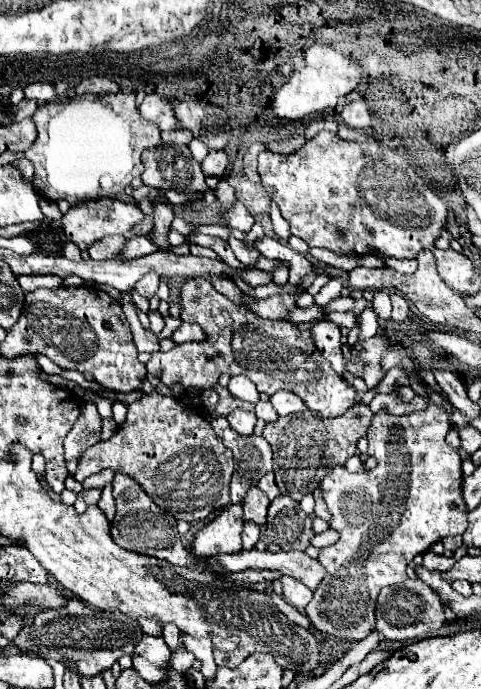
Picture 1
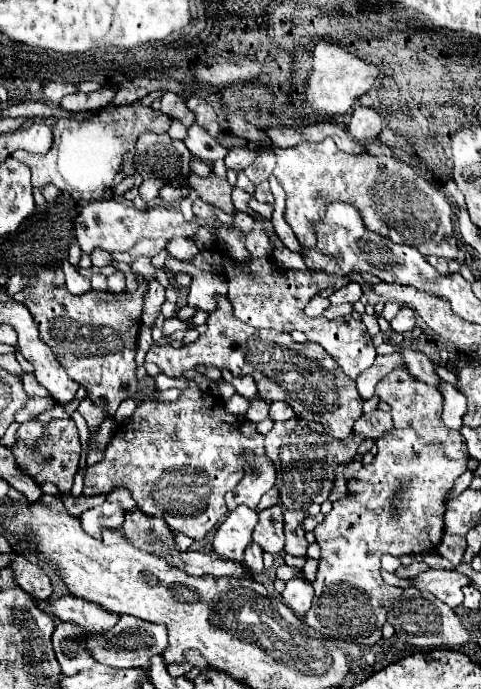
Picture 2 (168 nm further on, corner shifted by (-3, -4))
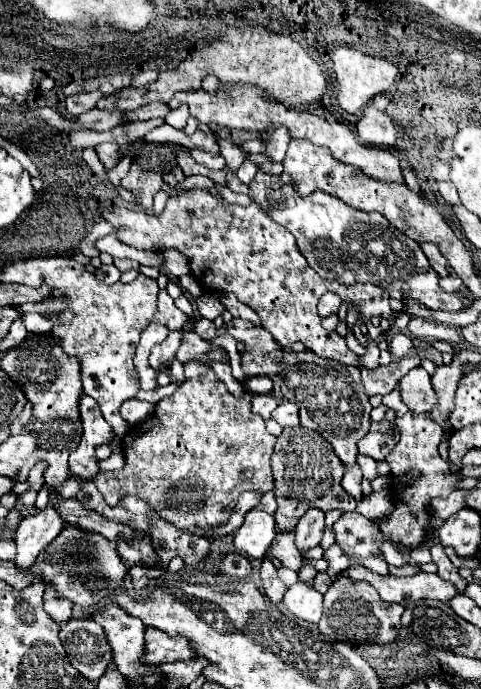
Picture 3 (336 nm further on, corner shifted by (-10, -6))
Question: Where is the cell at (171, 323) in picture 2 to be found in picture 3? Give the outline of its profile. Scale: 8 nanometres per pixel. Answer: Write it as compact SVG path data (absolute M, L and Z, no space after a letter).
M204 317L196 319L196 321L192 323L192 329L194 329L204 341L212 341L212 339L216 337L216 327L214 327L214 323L212 323L210 319L204 319Z

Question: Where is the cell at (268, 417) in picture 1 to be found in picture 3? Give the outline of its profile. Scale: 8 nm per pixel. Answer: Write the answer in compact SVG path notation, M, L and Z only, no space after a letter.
M254 395L254 399L252 399L252 411L262 415L264 419L270 419L270 415L276 407L278 407L278 401L272 395Z

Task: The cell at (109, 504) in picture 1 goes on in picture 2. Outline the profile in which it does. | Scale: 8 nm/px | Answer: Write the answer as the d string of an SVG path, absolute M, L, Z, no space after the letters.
M105 501L103 505L81 513L77 519L91 537L101 537L103 529L121 531L121 525L125 521L125 511L119 503Z

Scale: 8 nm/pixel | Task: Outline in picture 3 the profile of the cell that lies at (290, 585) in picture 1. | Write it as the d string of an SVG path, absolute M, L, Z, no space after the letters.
M298 581L292 587L288 587L282 603L288 609L288 613L296 619L318 623L322 617L322 593L308 583Z

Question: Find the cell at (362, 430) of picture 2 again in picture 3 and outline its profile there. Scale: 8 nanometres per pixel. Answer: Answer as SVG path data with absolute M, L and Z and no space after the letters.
M382 419L382 421L372 421L370 423L370 431L362 437L362 441L358 441L358 453L370 455L376 461L384 459L396 445L396 429L390 421Z

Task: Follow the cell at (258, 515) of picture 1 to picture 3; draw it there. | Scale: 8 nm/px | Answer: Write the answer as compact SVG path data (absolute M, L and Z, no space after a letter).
M286 533L286 535L276 535L274 543L270 545L268 553L272 557L276 557L284 567L298 571L302 567L302 555L294 545L294 533Z

